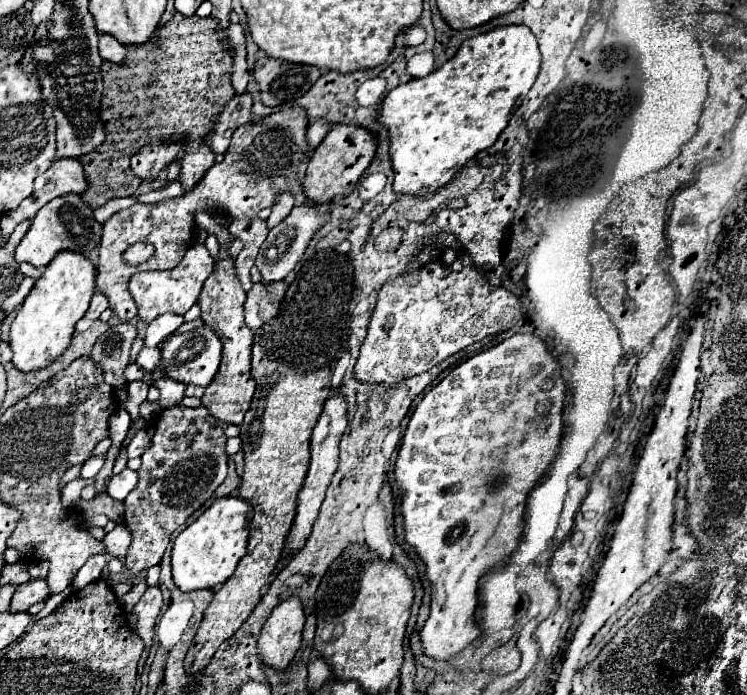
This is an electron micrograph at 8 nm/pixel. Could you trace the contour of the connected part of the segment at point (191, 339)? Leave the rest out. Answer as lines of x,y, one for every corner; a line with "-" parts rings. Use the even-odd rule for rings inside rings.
206,324
192,332
170,334
164,342
158,344
158,348
160,348
160,360
156,366
160,366
160,368
164,366
166,376
172,380
206,388
218,372
218,364
220,364
220,356
222,356
222,342
216,336
216,332
212,332
212,328
208,328

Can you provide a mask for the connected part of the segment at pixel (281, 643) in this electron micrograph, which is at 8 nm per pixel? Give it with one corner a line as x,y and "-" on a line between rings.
296,596
282,600
262,628
258,640
260,660
272,668
284,670
300,648
302,628
304,612
300,600
296,600

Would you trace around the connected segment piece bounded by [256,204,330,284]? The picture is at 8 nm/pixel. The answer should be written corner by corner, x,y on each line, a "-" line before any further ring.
298,204
292,208
290,216
286,220
282,220
276,228
272,228
268,232
268,238
264,240
264,244
260,246
260,254
256,258
256,268
262,274
262,284
270,284
270,282
280,282
288,276
288,272
294,270
294,266
300,262
300,258
304,256
304,250
308,246
308,242
312,240
312,236
316,234
316,230
322,228
324,222
330,220
330,212
324,206
312,206
312,204

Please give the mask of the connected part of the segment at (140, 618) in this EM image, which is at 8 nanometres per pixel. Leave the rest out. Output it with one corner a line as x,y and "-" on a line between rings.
148,588
146,594
140,598
140,602
132,608
132,614
136,616
136,634
150,644
154,636
154,624
162,608
162,594
158,588

